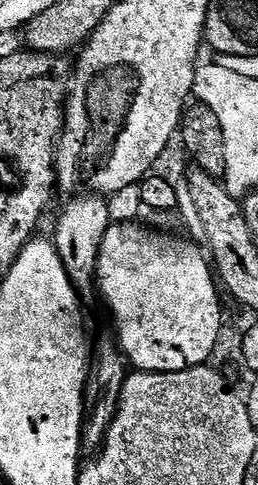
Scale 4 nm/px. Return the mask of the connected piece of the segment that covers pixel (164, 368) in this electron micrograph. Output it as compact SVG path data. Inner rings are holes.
M133 222L134 224L111 223L110 229L104 234L104 242L100 246L98 256L98 266L96 269L96 288L102 291L102 296L106 299L106 304L110 307L110 312L114 315L114 324L118 327L116 343L122 350L122 355L135 369L138 370L157 370L159 372L179 372L185 368L201 368L207 363L206 360L214 352L214 347L218 344L218 339L222 336L222 306L218 302L216 288L216 276L212 271L211 261L207 253L202 252L190 240L181 240L178 236L166 236L165 231L155 230L145 223Z

